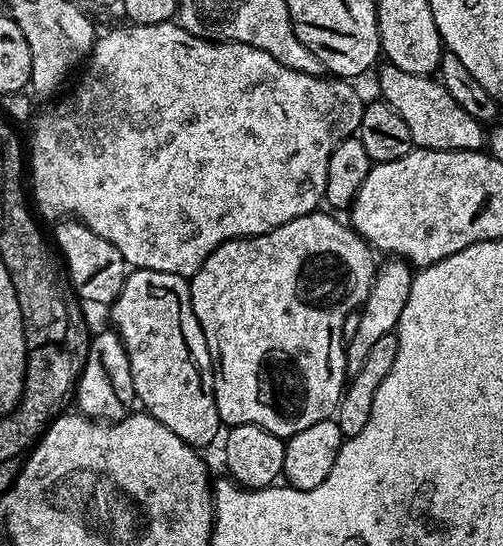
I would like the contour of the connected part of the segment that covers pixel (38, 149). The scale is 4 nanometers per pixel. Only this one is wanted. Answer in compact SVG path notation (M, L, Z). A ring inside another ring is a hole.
M174 20L157 23L156 25L133 25L127 23L124 26L124 29L109 30L104 37L103 34L96 36L95 45L91 49L91 55L85 62L87 70L80 75L79 82L75 85L75 90L64 101L57 102L55 110L52 113L45 114L35 125L35 134L31 137L31 149L29 145L29 189L30 192L31 189L35 192L35 201L39 204L39 209L45 216L55 217L54 219L68 217L81 221L85 227L89 227L89 231L97 231L97 235L101 235L101 239L109 239L109 243L113 243L113 247L117 247L117 251L121 251L121 255L127 260L128 266L131 269L165 271L169 275L181 275L189 279L203 266L205 259L209 259L211 252L217 247L221 247L221 243L232 241L238 237L256 237L262 233L268 233L273 231L273 227L281 227L281 223L289 223L301 215L314 213L320 208L325 195L325 171L329 168L329 155L333 155L333 147L337 147L337 143L341 143L349 136L358 134L359 124L361 123L365 101L364 98L359 98L359 93L351 86L354 84L350 80L336 79L331 75L314 77L313 75L305 75L301 71L293 71L289 67L277 63L277 59L273 59L273 55L269 55L257 47L246 45L245 43L237 43L236 41L205 41L203 38L194 37L189 31L185 31Z

